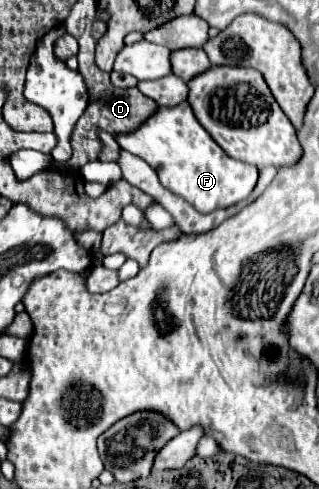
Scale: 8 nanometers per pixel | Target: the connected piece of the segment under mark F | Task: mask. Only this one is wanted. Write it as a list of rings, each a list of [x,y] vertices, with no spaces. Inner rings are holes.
[[[188,101],[174,107],[158,107],[136,131],[118,133],[114,139],[120,149],[144,159],[158,173],[158,179],[166,189],[184,197],[200,213],[236,205],[252,193],[258,179],[258,169],[254,165],[232,159],[222,151],[198,123]]]

